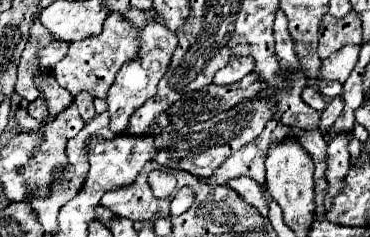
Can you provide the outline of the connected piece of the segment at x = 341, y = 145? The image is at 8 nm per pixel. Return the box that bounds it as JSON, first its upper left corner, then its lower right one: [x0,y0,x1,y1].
[325,135,349,209]

